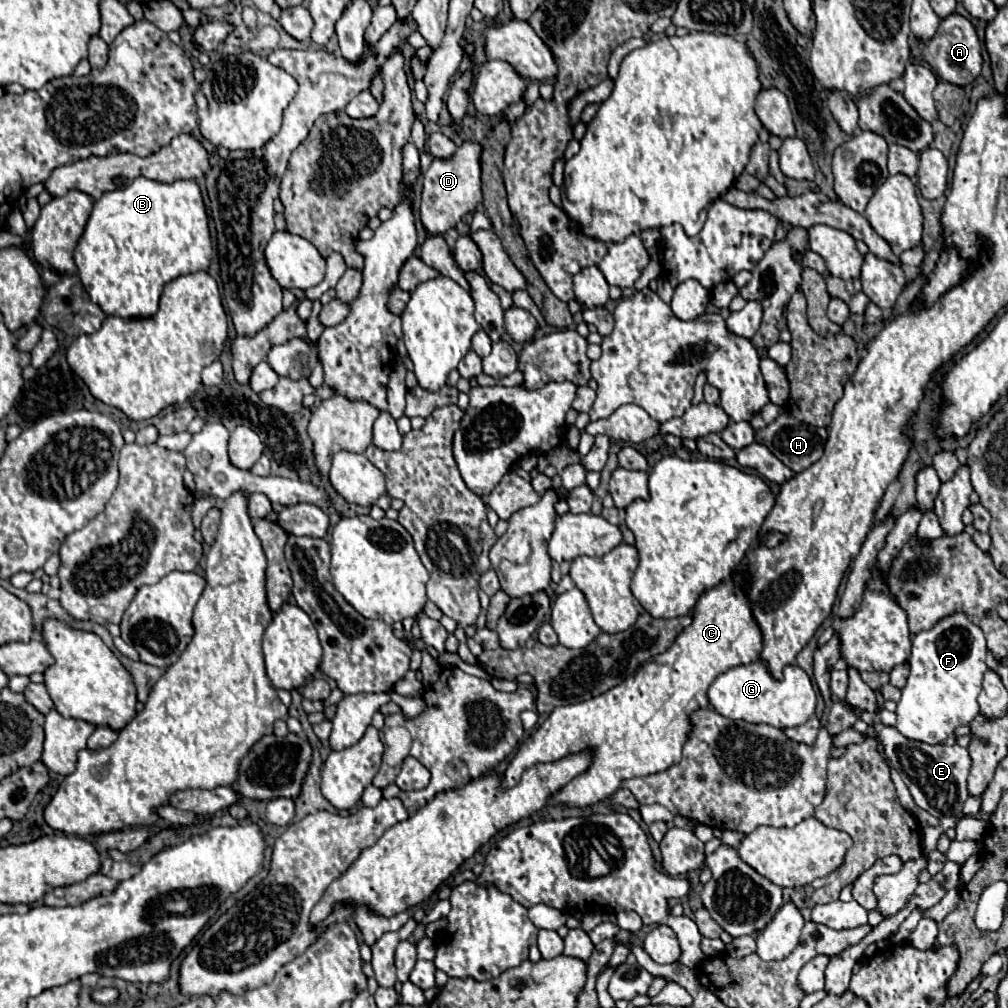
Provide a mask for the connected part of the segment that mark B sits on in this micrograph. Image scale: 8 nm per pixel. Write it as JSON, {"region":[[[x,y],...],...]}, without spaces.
{"region":[[[136,177],[126,189],[104,193],[98,201],[94,201],[94,209],[74,251],[74,259],[82,285],[86,287],[90,299],[98,303],[106,315],[118,315],[126,319],[152,317],[156,313],[162,287],[168,281],[180,275],[208,271],[210,267],[212,239],[200,187],[196,181],[176,181],[166,185],[146,177]]]}

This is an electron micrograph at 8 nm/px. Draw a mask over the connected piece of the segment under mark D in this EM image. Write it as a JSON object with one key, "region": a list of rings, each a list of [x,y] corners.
{"region":[[[464,141],[448,159],[434,159],[424,173],[424,191],[420,219],[430,235],[442,235],[452,229],[466,213],[474,211],[482,201],[480,191],[480,153],[482,147],[474,141]]]}

